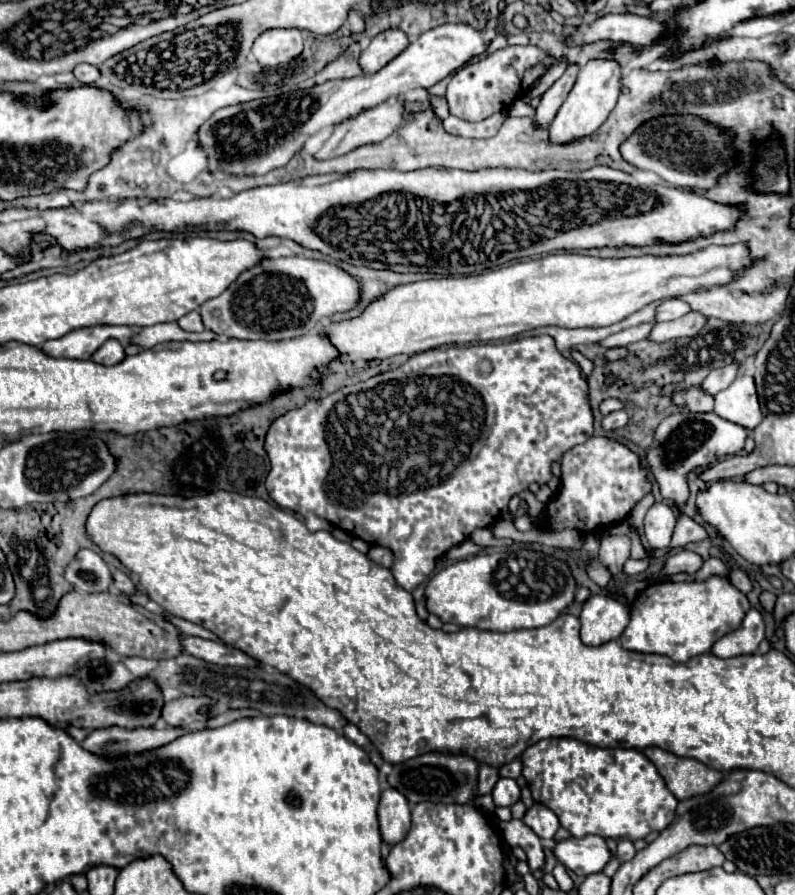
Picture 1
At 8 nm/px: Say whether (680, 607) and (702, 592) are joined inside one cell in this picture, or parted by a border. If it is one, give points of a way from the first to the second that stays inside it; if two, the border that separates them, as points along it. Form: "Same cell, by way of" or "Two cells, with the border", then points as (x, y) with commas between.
Same cell, by way of (693, 604)

